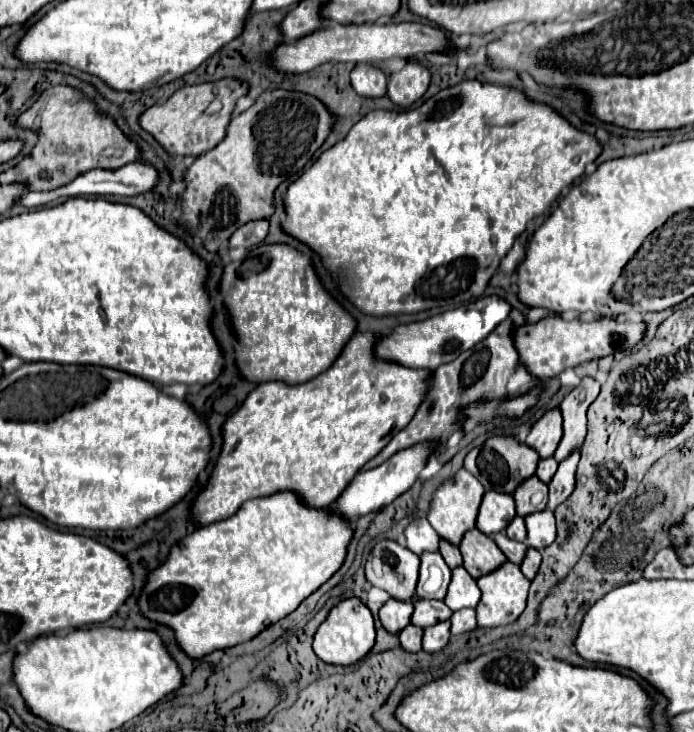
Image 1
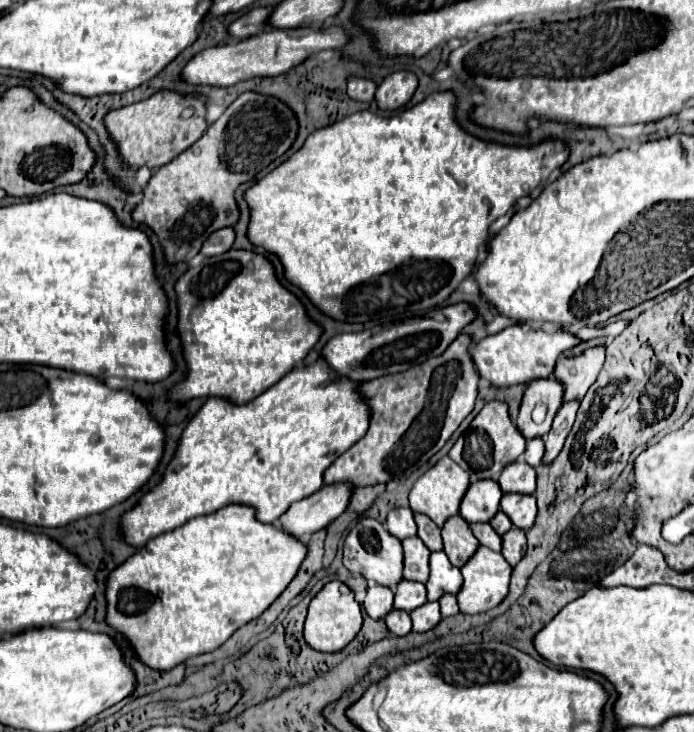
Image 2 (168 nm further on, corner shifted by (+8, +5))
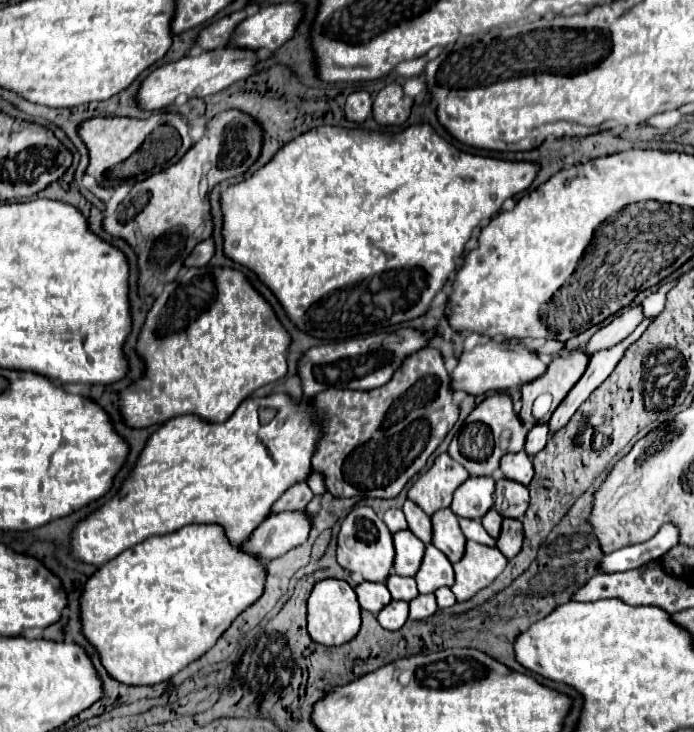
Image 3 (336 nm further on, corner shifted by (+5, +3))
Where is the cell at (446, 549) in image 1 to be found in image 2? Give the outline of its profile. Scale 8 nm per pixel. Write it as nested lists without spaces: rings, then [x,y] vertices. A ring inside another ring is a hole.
[[[414,512],[414,522],[418,526],[418,536],[420,540],[426,544],[428,550],[442,550],[442,536],[440,536],[440,528],[424,514]]]

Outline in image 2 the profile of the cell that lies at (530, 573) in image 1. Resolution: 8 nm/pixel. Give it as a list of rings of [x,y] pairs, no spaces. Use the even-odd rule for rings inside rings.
[[[508,530],[508,534],[502,536],[502,556],[510,566],[516,566],[522,556],[526,554],[526,534],[524,530]]]

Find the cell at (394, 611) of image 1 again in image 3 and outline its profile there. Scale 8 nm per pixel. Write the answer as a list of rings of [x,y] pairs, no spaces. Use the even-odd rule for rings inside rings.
[[[361,582],[357,588],[357,600],[363,610],[369,610],[373,614],[379,614],[381,608],[385,608],[391,602],[391,594],[385,584],[381,582]]]

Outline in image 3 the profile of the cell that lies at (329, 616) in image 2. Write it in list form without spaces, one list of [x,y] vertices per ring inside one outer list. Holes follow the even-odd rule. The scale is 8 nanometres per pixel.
[[[321,580],[315,584],[307,602],[309,636],[323,646],[341,646],[351,642],[361,628],[361,608],[355,590],[345,580]]]

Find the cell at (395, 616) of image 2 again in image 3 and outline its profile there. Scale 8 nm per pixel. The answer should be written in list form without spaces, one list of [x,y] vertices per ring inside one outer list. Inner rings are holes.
[[[391,602],[377,614],[377,620],[383,628],[397,630],[407,622],[407,616],[409,616],[409,604],[407,602]]]

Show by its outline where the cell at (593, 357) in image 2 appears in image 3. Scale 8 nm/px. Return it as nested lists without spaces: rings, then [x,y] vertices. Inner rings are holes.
[[[629,306],[623,312],[619,312],[615,316],[613,322],[609,322],[607,326],[603,326],[583,348],[583,352],[587,352],[587,356],[591,358],[595,352],[605,350],[605,348],[613,348],[619,342],[623,342],[643,320],[641,314],[641,306]]]

